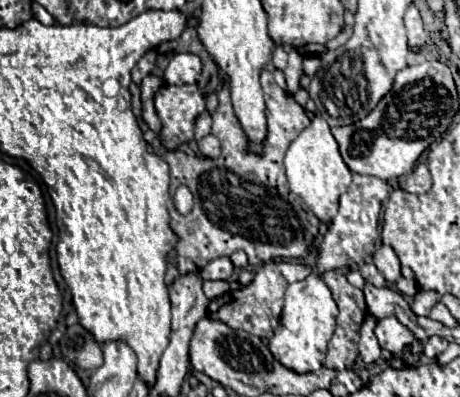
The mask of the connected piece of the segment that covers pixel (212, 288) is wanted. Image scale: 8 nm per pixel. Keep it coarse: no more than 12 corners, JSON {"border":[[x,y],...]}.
{"border":[[224,280],[204,282],[206,296],[220,296],[230,290]]}

